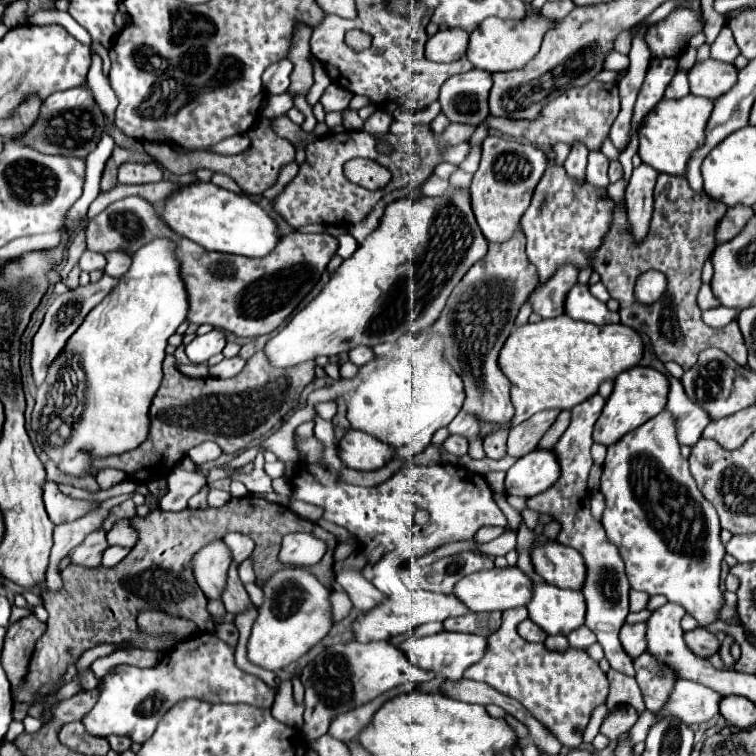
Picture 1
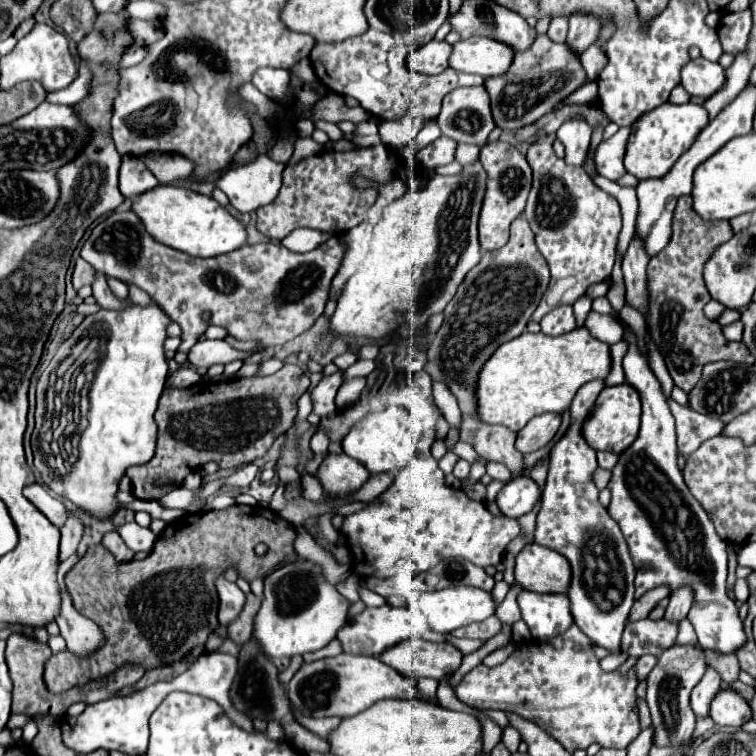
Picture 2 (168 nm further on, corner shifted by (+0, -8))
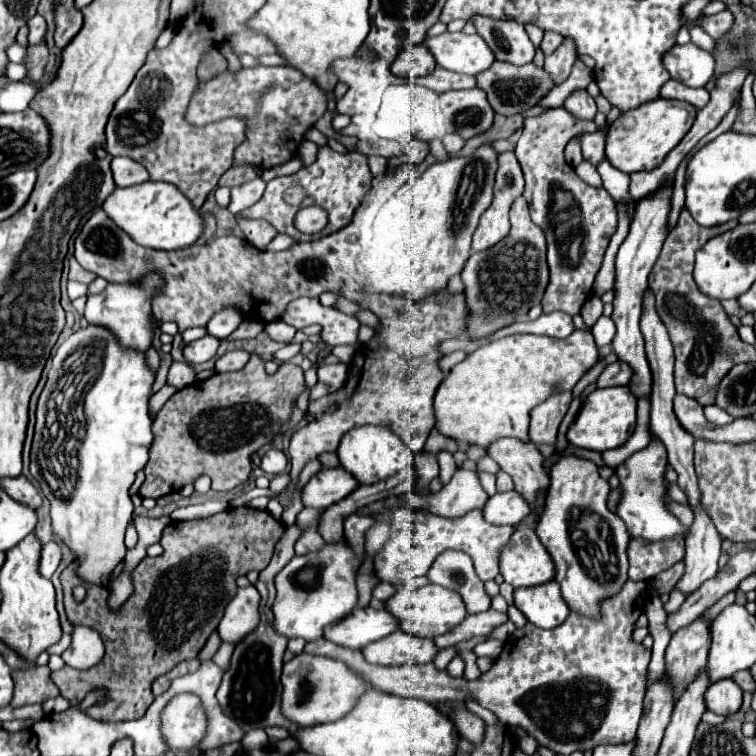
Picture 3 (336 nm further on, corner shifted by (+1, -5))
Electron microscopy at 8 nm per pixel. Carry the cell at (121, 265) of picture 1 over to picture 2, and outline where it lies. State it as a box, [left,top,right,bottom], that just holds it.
[129,285,151,305]

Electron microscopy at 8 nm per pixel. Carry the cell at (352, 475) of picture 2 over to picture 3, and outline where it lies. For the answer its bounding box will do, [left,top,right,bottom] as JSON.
[300,468,358,510]

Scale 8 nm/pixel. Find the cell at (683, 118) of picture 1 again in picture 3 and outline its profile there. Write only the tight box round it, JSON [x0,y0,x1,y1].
[606,98,696,174]

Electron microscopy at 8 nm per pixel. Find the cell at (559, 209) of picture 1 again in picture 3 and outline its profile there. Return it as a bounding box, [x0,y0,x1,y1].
[516,106,618,316]

